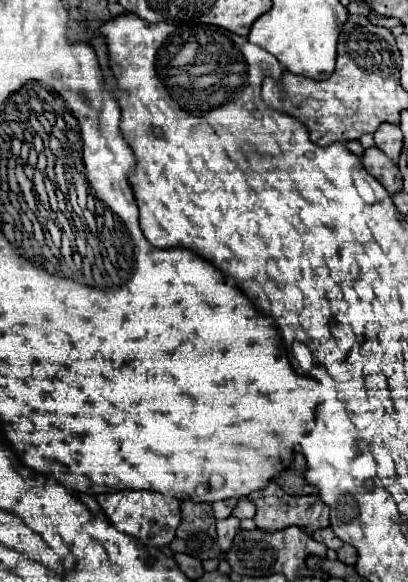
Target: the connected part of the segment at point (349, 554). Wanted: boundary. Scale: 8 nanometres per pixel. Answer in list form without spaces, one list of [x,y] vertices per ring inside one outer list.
[[[346,543],[346,545],[338,551],[338,559],[340,559],[342,563],[346,563],[346,565],[354,565],[356,559],[358,559],[358,553],[356,553],[356,549],[354,549],[352,545]]]

